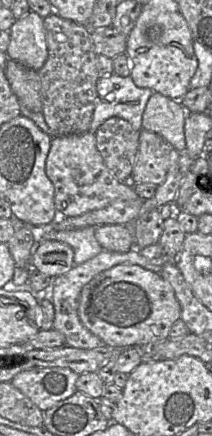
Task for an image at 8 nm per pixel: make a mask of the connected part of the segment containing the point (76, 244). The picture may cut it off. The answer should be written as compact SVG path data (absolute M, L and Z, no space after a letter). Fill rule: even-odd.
M89 226L71 231L52 231L43 235L40 241L34 242L31 257L45 241L60 241L68 244L74 251L74 265L80 265L100 254L104 249L95 238L97 226Z

